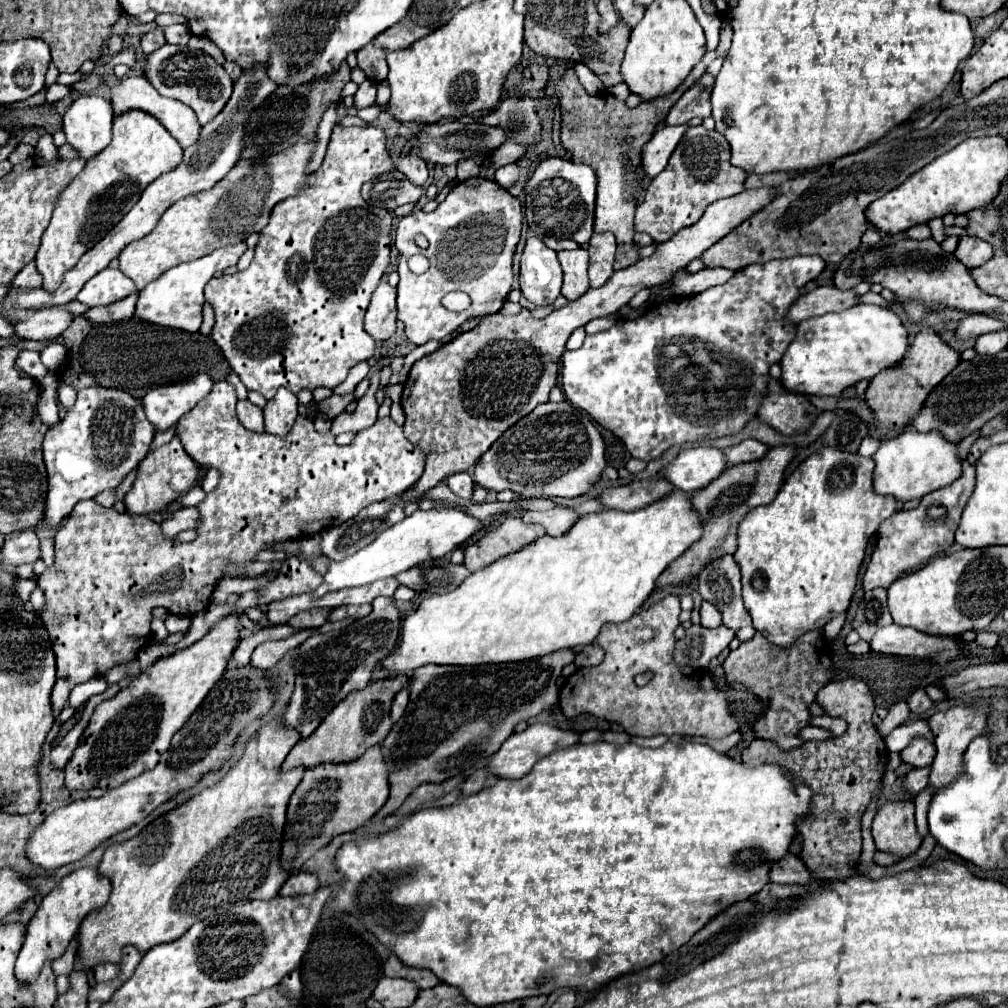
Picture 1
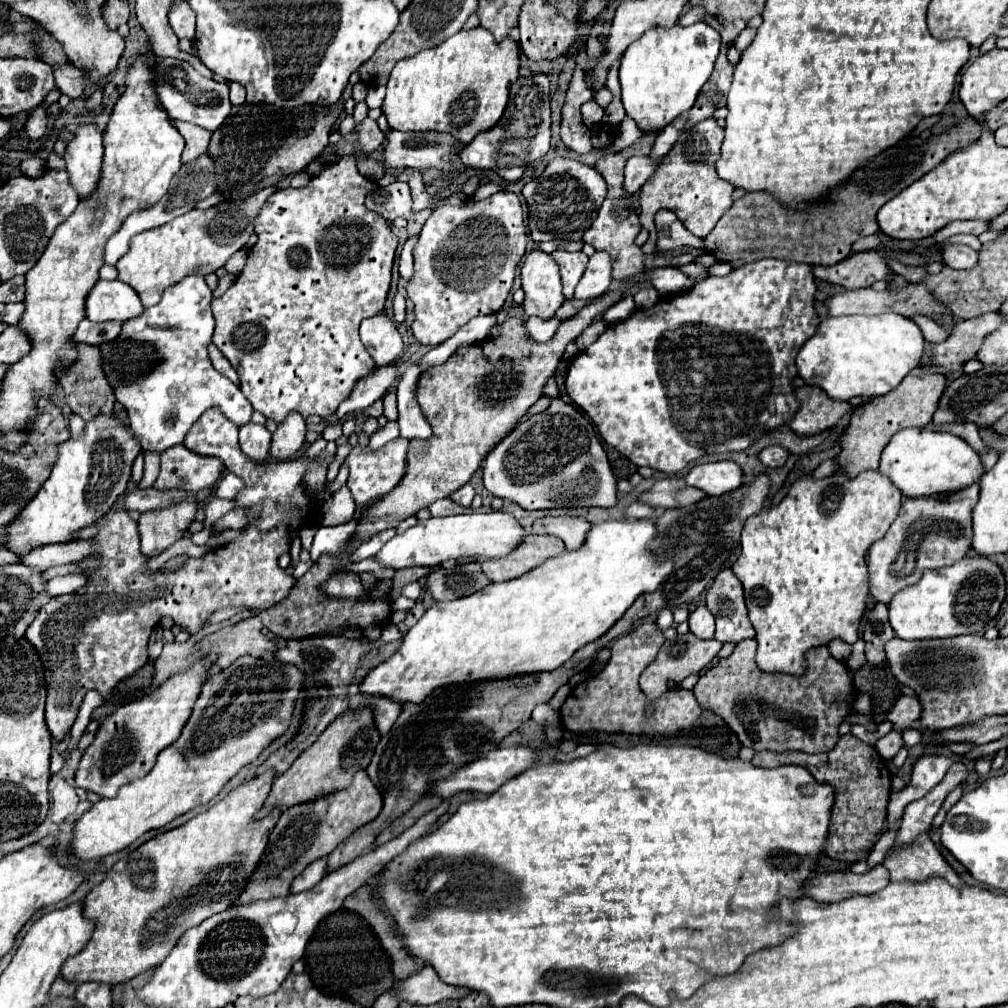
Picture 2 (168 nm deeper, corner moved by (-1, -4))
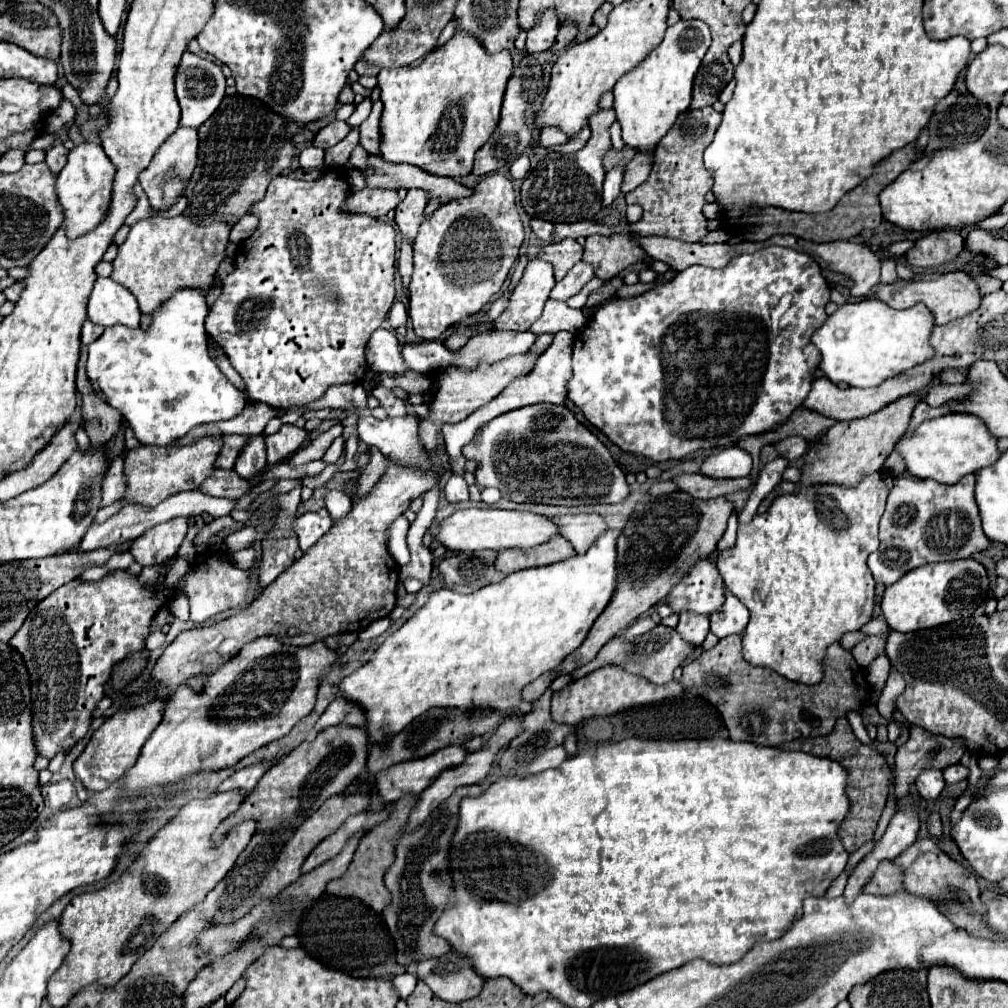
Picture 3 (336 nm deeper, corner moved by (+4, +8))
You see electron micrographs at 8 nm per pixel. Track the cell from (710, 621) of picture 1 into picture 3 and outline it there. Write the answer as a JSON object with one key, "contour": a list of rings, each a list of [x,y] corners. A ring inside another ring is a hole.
{"contour":[[[684,610],[680,614],[680,622],[678,622],[676,630],[680,632],[680,636],[686,642],[694,642],[694,646],[700,646],[704,642],[704,638],[708,636],[708,632],[710,632],[708,616],[706,614],[696,614],[696,612]]]}

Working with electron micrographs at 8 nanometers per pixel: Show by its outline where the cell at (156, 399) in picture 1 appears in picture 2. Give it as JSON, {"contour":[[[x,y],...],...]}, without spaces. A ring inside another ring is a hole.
{"contour":[[[193,274],[167,288],[159,304],[145,310],[139,318],[125,322],[121,328],[117,342],[151,342],[161,362],[149,370],[149,374],[137,378],[137,382],[113,388],[115,400],[127,410],[129,426],[135,438],[141,442],[143,452],[161,454],[167,448],[183,444],[189,428],[209,408],[221,410],[221,414],[225,414],[225,418],[237,426],[245,426],[251,420],[251,402],[243,396],[239,386],[213,368],[207,354],[207,346],[211,344],[215,330],[215,320],[209,306],[211,298],[211,290],[203,276]]]}

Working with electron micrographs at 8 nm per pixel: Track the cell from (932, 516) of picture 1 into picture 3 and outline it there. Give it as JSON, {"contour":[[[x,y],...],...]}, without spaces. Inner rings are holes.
{"contour":[[[966,474],[952,486],[938,484],[936,480],[898,476],[880,520],[880,548],[868,556],[868,568],[876,582],[888,586],[918,566],[970,558],[988,546],[990,540],[984,538],[974,502],[974,474]]]}

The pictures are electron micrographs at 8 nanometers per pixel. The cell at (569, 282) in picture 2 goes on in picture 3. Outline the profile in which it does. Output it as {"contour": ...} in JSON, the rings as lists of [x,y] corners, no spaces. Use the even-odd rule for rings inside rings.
{"contour":[[[564,238],[564,240],[558,240],[558,242],[552,242],[548,246],[544,246],[540,252],[538,252],[538,258],[544,258],[546,262],[550,262],[554,266],[554,276],[556,280],[562,280],[564,274],[576,264],[582,260],[582,246],[572,240],[572,238]]]}

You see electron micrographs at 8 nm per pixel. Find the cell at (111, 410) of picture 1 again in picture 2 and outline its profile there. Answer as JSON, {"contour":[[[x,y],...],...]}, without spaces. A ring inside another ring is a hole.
{"contour":[[[95,416],[87,422],[83,436],[73,436],[59,446],[59,458],[37,498],[5,526],[5,546],[21,558],[35,548],[73,540],[81,528],[95,524],[111,510],[131,480],[131,464],[139,452],[141,446],[127,424],[113,416]]]}

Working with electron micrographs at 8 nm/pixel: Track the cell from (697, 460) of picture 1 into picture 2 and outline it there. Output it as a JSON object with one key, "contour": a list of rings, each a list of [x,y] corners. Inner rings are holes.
{"contour":[[[731,460],[699,464],[685,476],[685,482],[705,490],[709,496],[721,496],[729,490],[735,490],[737,486],[743,486],[743,470]]]}

